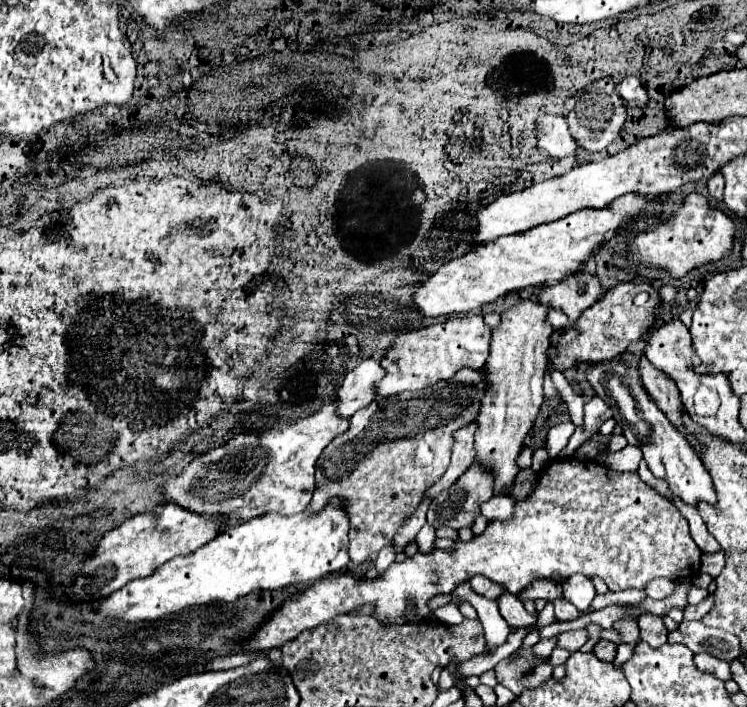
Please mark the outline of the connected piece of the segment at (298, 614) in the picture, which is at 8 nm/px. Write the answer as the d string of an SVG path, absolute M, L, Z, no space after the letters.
M567 457L561 461L553 461L547 469L539 473L537 487L533 493L515 505L515 515L509 521L491 521L483 535L475 537L471 543L457 541L453 553L443 549L435 549L429 555L417 553L415 557L407 557L403 563L393 563L383 575L377 575L369 581L355 581L349 573L319 579L301 595L287 599L285 605L273 613L273 617L255 633L253 639L247 641L249 651L267 651L271 647L281 647L283 643L295 639L301 631L313 629L321 623L335 619L337 615L349 613L361 605L373 603L375 617L379 621L389 621L395 625L407 623L405 619L405 605L409 599L417 603L417 613L421 617L429 615L427 601L439 593L451 593L455 585L469 581L473 575L481 573L495 583L505 585L505 589L517 595L521 589L531 585L535 579L551 579L555 583L563 583L575 573L587 577L599 577L607 583L609 591L623 591L623 589L645 589L645 585L655 577L677 579L687 577L695 571L699 573L701 567L701 549L693 541L689 533L689 523L677 509L677 505L659 495L653 487L641 481L637 471L613 471L603 463L597 461L581 461L577 457Z

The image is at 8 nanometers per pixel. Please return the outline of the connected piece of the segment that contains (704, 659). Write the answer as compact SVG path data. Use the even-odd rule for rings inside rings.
M697 653L695 655L695 665L705 671L705 673L711 673L715 675L717 679L721 681L729 681L731 679L731 669L729 669L729 663L727 661L721 661L709 653Z

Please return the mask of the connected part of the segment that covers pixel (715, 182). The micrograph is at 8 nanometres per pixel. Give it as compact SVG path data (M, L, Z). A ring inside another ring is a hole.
M717 173L717 175L713 175L713 177L709 179L707 189L709 189L711 199L713 199L715 203L721 203L721 199L723 199L723 177L721 177L721 173Z

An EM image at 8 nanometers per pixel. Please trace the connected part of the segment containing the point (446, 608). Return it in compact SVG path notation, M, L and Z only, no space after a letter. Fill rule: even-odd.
M454 602L439 607L433 614L442 623L459 623L459 621L463 621L463 615L459 613L459 609L457 609Z

